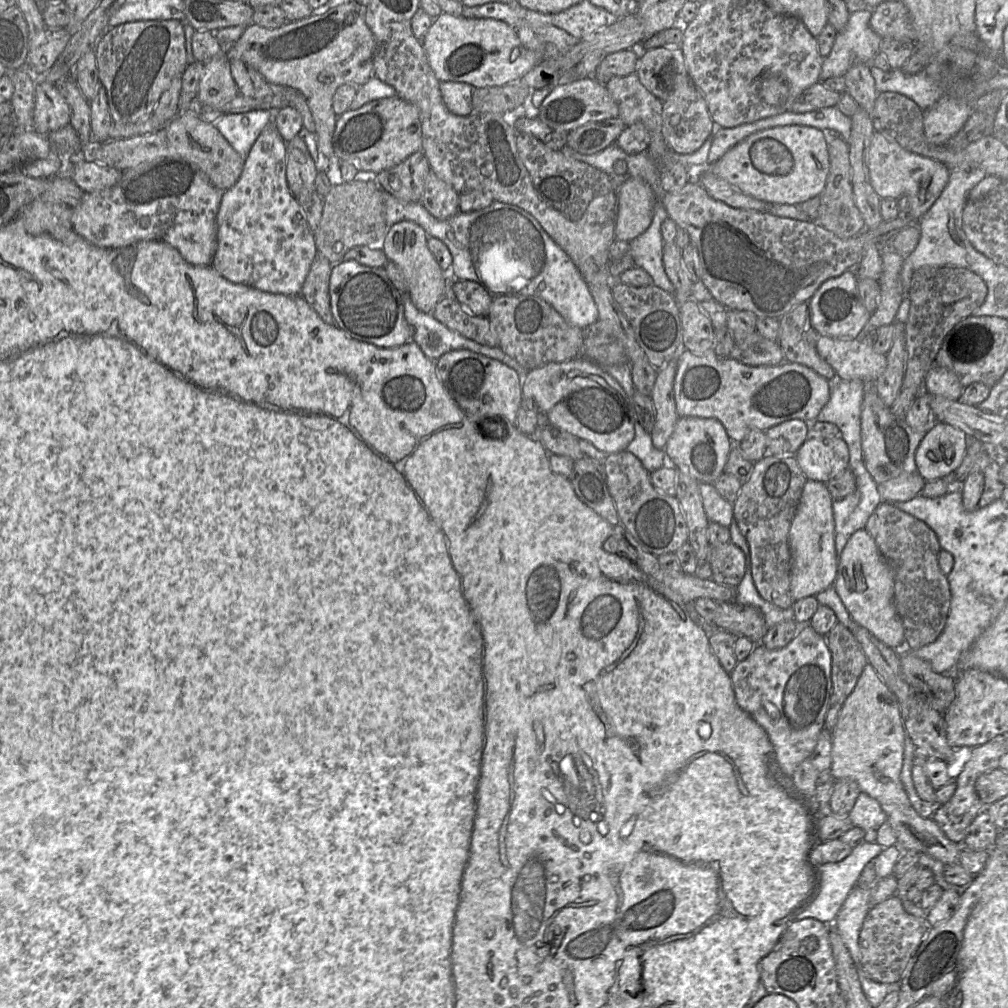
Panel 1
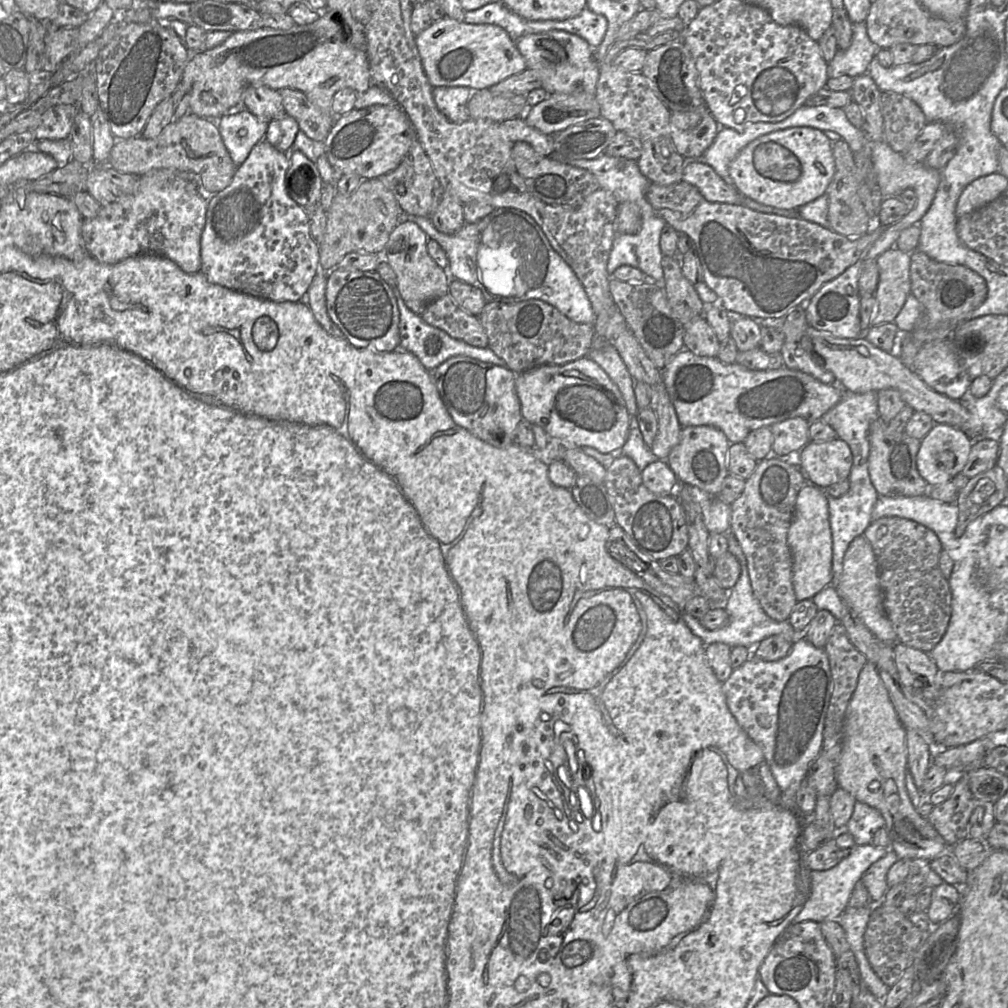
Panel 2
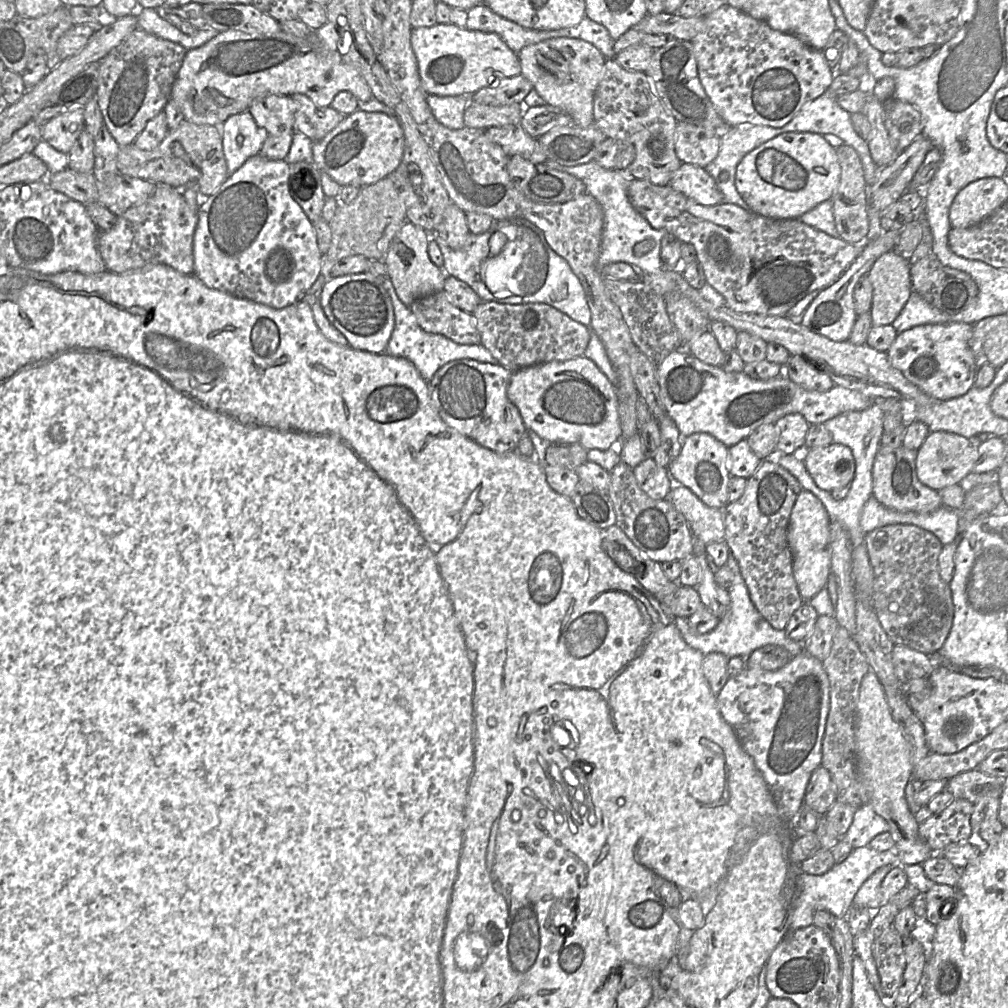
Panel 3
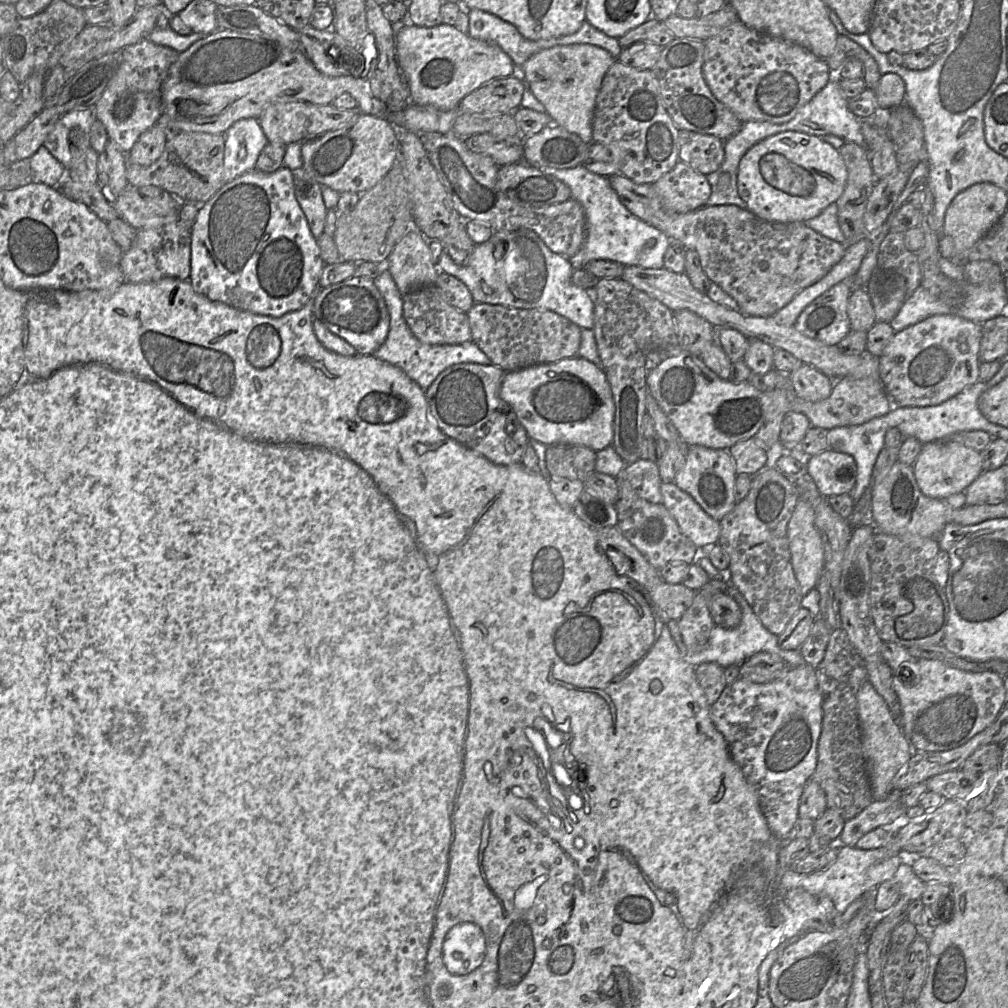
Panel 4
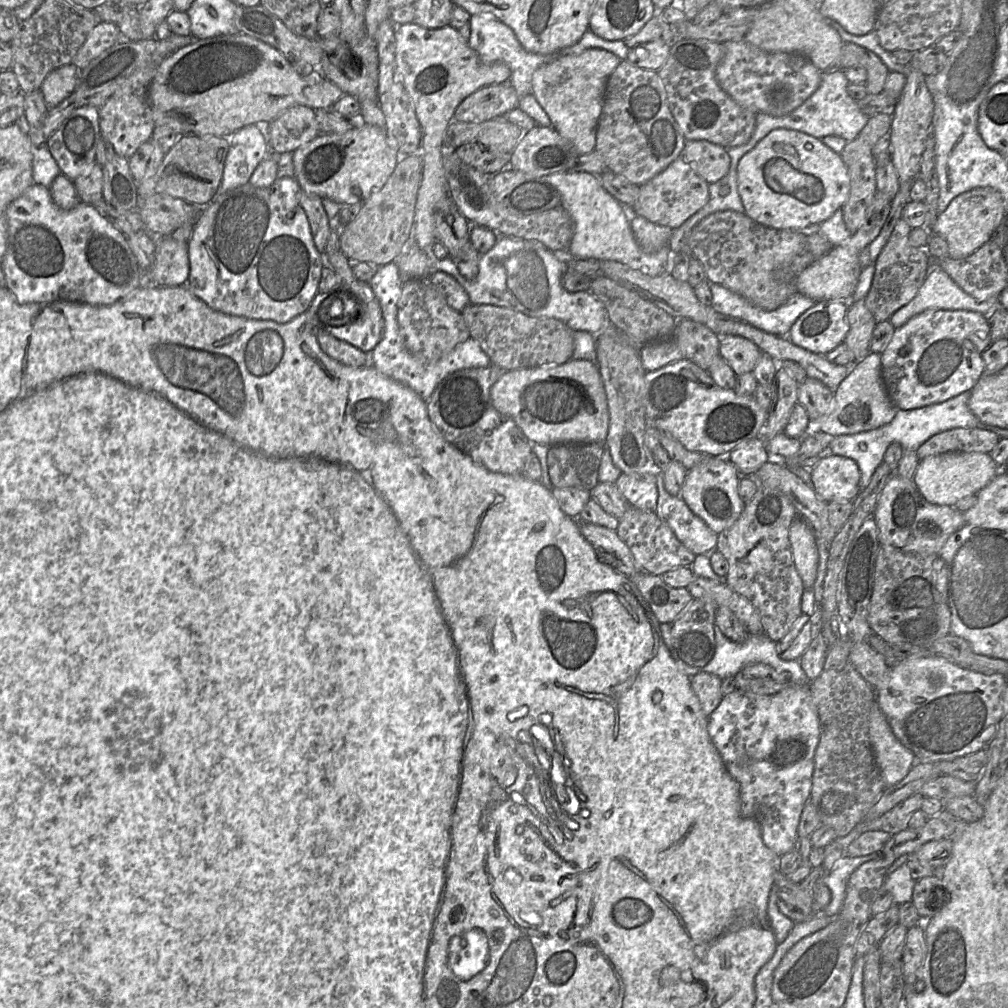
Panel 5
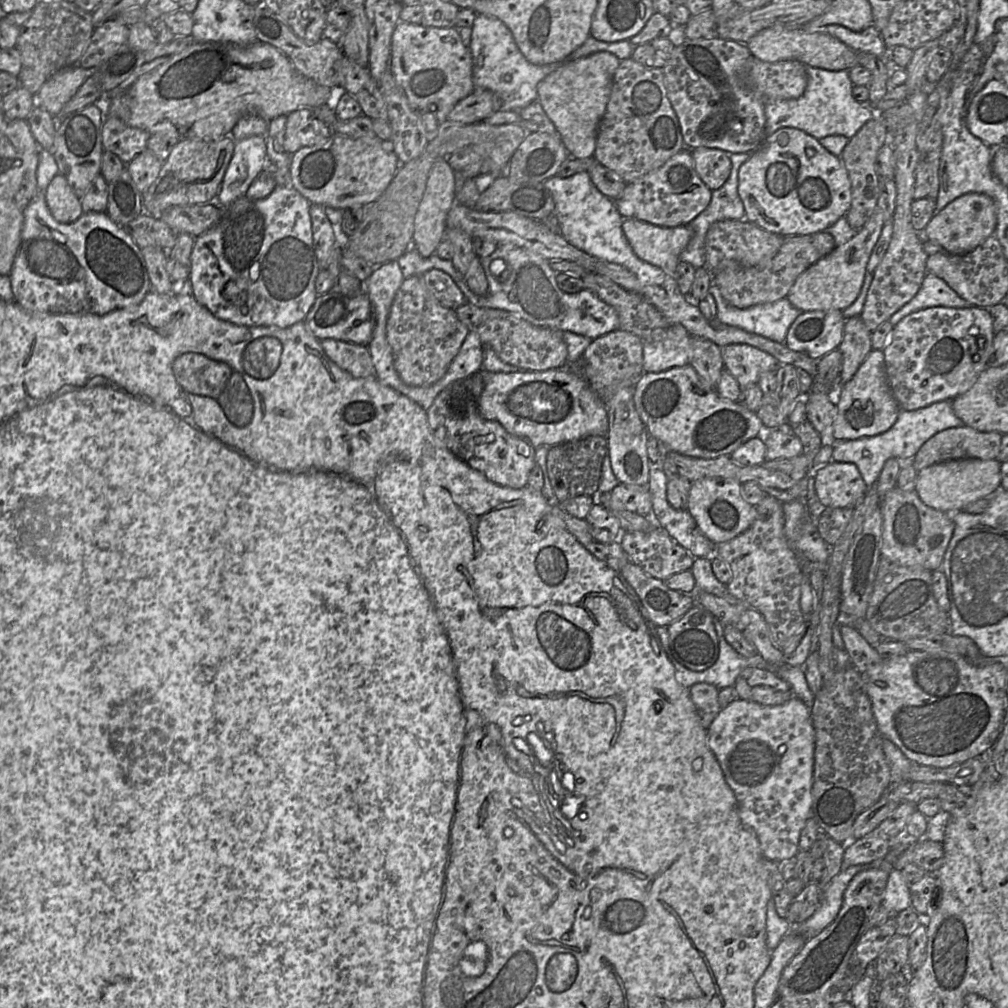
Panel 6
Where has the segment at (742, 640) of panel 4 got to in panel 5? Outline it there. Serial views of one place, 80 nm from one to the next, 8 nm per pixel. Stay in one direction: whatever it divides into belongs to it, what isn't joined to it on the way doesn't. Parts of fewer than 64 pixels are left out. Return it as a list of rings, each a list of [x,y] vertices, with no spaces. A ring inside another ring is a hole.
[[[661,623],[660,632],[663,641],[670,651],[670,654],[675,661],[678,669],[689,677],[695,676],[699,672],[706,672],[717,675],[721,680],[726,677],[734,677],[743,667],[752,663],[764,663],[773,667],[777,671],[788,672],[792,681],[797,685],[809,685],[810,680],[806,676],[803,668],[798,659],[784,660],[781,659],[776,651],[776,642],[774,642],[766,633],[762,634],[749,634],[747,639],[742,643],[733,642],[728,639],[715,624],[714,637],[715,637],[715,652],[710,662],[704,667],[694,667],[687,665],[677,656],[673,645],[671,636],[671,623]]]

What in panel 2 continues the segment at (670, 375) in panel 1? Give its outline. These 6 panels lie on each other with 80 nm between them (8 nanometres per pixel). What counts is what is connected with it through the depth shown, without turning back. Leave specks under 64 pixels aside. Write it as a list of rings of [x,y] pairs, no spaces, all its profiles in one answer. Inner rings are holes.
[[[666,389],[659,394],[652,392],[651,407],[658,422],[658,431],[651,450],[659,460],[666,460],[672,448],[679,442],[682,427]]]

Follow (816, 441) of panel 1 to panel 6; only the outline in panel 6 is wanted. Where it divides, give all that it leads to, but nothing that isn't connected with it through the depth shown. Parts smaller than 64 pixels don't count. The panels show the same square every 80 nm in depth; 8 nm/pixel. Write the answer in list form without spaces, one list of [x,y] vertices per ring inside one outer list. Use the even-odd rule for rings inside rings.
[[[829,461],[814,478],[815,493],[824,507],[854,507],[868,490],[854,463]]]

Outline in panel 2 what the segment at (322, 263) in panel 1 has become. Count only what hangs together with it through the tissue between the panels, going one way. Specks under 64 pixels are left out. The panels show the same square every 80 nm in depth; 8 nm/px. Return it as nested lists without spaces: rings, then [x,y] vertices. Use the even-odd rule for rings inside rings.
[[[321,268],[317,269],[317,273],[310,284],[305,296],[305,302],[311,309],[317,322],[323,329],[333,337],[345,338],[342,331],[330,319],[326,305],[326,286],[328,273]]]

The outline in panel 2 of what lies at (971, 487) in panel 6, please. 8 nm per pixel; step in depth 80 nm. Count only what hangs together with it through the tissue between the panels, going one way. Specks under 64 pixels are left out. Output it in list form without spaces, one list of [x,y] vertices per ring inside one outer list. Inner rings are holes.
[[[935,423],[921,440],[917,469],[929,485],[951,481],[967,463],[971,442],[959,428]]]

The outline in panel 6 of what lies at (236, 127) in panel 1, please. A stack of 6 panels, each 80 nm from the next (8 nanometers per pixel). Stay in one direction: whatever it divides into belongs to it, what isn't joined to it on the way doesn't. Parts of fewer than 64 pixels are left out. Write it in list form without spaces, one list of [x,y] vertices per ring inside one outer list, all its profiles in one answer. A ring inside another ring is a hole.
[[[251,136],[235,141],[235,148],[226,169],[215,202],[224,208],[246,195],[250,185],[268,165],[264,136]]]

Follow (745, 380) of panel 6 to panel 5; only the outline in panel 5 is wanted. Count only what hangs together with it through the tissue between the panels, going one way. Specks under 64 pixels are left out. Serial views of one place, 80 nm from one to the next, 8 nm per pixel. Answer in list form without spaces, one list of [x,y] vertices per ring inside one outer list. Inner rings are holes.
[[[734,335],[719,337],[719,354],[736,375],[752,372],[762,351],[752,341]]]

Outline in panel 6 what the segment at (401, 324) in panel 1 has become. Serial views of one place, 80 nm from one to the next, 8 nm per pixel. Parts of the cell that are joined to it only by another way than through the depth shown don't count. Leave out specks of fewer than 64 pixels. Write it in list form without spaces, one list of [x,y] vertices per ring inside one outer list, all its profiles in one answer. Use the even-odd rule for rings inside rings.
[[[336,287],[316,297],[304,322],[320,341],[331,338],[364,346],[368,346],[375,328],[375,318],[368,295],[362,292],[355,296],[347,296]]]

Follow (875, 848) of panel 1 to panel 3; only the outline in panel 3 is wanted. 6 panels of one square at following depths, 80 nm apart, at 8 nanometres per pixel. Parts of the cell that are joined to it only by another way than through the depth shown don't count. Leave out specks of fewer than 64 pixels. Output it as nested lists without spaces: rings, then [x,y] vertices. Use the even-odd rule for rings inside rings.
[[[862,846],[854,848],[843,862],[835,864],[822,875],[800,873],[796,880],[797,892],[793,904],[796,905],[796,912],[793,927],[811,925],[814,913],[819,910],[828,911],[836,918],[846,918],[862,884],[882,866],[897,864],[899,857],[895,850],[877,851],[869,846]]]

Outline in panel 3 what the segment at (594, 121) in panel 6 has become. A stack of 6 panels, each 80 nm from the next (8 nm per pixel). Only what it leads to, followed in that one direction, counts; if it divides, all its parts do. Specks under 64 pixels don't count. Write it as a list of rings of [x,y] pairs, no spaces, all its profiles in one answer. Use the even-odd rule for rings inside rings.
[[[551,38],[537,44],[524,47],[518,54],[521,63],[521,75],[528,79],[534,90],[546,104],[559,107],[573,119],[573,125],[587,128],[594,122],[594,96],[604,76],[606,58],[593,44],[574,38]]]

